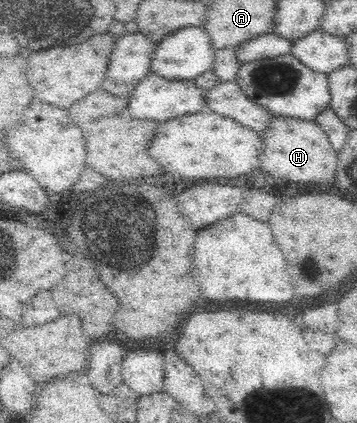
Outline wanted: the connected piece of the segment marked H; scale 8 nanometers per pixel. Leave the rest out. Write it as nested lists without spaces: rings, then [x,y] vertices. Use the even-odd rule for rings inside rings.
[[[272,117],[268,126],[260,132],[260,140],[264,142],[260,168],[276,178],[284,178],[288,182],[326,182],[334,180],[336,152],[328,140],[328,135],[314,121],[298,120],[297,118]]]

